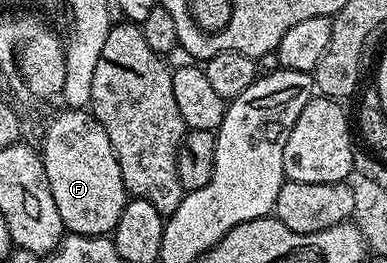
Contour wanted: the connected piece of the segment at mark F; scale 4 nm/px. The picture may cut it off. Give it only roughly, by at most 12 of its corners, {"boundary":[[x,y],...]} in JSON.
{"boundary":[[64,108],[44,134],[65,231],[111,235],[126,191],[110,136]]}

